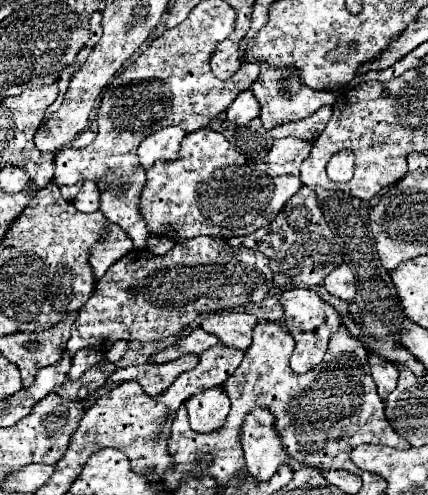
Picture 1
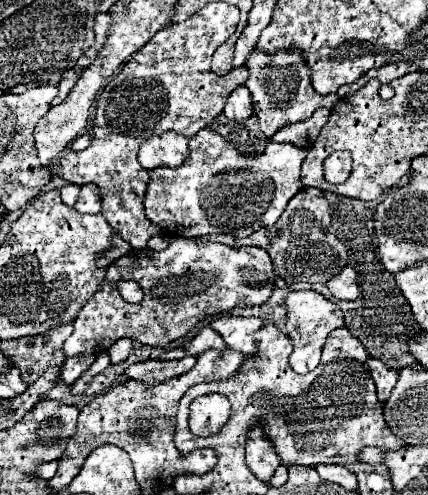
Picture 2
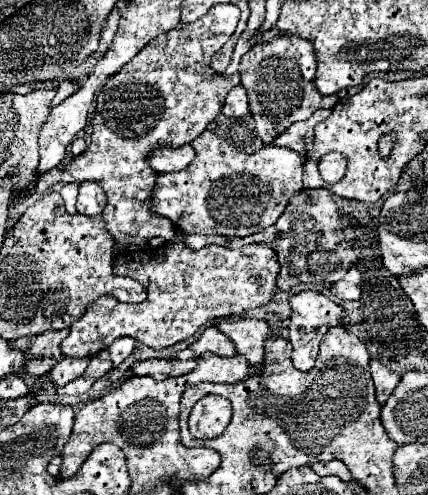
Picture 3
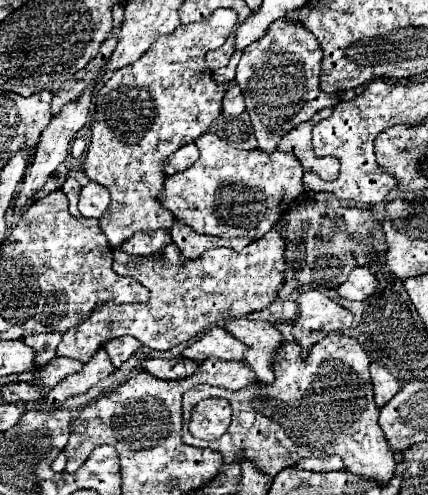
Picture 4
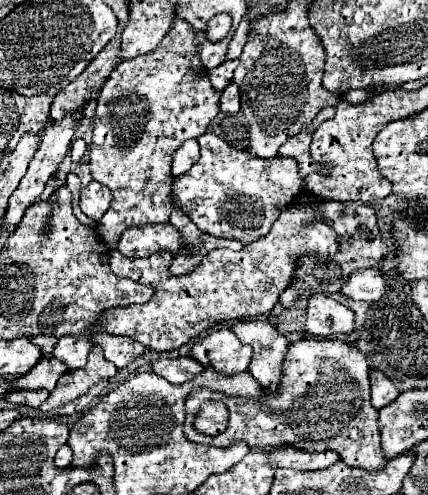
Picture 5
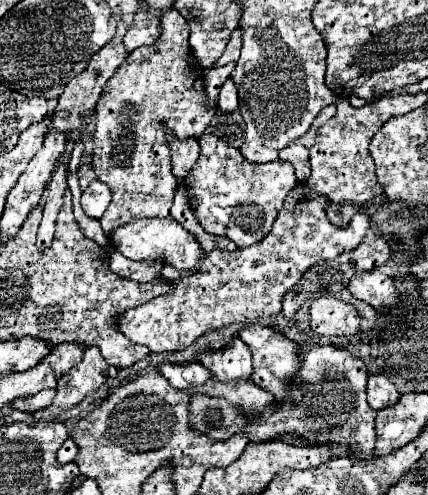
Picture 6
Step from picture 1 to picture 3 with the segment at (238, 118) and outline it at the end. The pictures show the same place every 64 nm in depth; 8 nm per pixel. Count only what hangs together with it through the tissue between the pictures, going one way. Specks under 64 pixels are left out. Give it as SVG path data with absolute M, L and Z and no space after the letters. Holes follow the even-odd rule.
M234 86L228 92L222 112L226 116L234 116L234 118L240 118L240 116L246 116L248 114L248 98L246 98L246 92L244 92L242 86Z

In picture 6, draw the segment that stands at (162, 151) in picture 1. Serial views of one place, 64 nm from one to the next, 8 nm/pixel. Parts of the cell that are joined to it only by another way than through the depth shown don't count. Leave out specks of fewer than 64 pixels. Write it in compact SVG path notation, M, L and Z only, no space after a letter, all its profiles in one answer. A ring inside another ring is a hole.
M166 136L166 140L172 154L172 174L178 180L184 180L200 156L200 144L196 138L178 140L174 136Z

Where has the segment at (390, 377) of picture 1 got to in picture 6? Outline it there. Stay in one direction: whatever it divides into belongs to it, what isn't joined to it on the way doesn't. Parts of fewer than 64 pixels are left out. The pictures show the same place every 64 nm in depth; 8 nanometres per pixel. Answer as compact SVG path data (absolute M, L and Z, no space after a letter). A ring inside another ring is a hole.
M370 376L366 396L368 396L368 404L372 410L382 410L382 408L394 406L400 398L396 386L386 376Z

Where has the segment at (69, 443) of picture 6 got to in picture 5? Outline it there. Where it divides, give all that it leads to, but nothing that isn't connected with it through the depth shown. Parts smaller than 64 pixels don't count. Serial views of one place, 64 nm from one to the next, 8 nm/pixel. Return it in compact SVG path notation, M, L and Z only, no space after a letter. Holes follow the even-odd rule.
M64 444L64 446L58 450L58 454L56 454L56 458L54 458L54 464L60 466L60 468L66 468L66 466L70 466L70 462L72 462L72 448L70 448L68 444Z

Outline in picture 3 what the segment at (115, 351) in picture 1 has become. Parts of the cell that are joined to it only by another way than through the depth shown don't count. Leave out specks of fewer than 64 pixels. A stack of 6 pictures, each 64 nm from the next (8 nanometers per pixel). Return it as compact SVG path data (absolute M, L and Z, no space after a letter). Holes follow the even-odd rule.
M118 338L118 340L114 340L114 344L108 348L112 364L120 366L132 354L134 346L136 346L136 340L132 340L132 338Z

